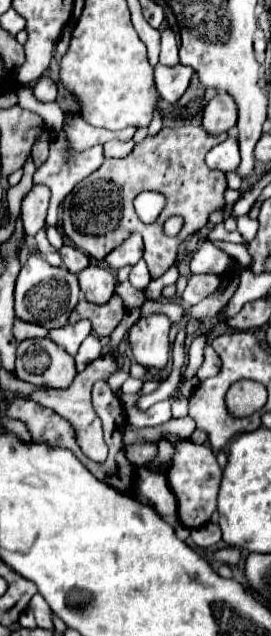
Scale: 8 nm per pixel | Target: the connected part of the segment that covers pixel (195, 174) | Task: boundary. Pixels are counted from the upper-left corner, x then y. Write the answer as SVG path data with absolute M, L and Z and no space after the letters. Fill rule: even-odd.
M201 126L163 128L155 138L145 138L141 144L135 144L127 158L105 160L99 170L71 190L69 204L65 202L61 206L65 236L73 240L79 250L103 260L131 232L139 232L144 241L143 259L151 270L151 278L159 278L173 266L181 242L207 224L209 212L225 206L225 174L205 166L205 154L225 138L227 134L211 136ZM143 190L157 190L167 198L165 210L153 224L143 224L133 212L133 200ZM171 216L185 218L185 228L177 238L167 238L163 234L163 222Z

